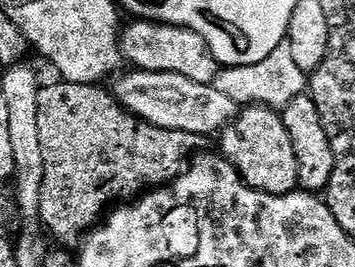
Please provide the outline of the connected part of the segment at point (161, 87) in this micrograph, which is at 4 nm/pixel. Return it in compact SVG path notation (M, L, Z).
M124 71L118 77L120 80L113 87L113 94L123 107L128 108L144 123L169 130L185 130L187 134L210 138L226 128L228 122L234 120L241 111L240 105L229 98L229 94L217 90L214 84L193 82L193 78L185 78L185 74L130 71Z

